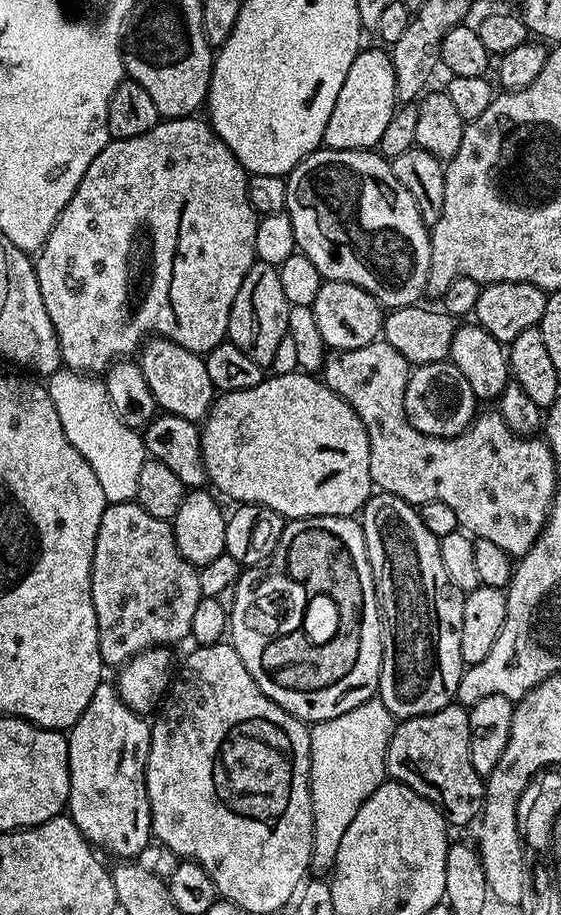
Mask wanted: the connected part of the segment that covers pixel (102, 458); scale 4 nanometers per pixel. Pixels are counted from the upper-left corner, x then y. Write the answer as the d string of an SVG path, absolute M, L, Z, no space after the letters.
M64 366L60 371L47 377L46 387L50 394L50 402L54 402L54 410L58 410L58 419L62 422L62 430L66 430L66 438L90 462L90 470L94 470L94 478L102 486L102 494L109 504L130 503L138 494L138 473L142 470L146 453L146 441L137 429L122 422L111 404L110 395L103 379L92 374L81 374Z

